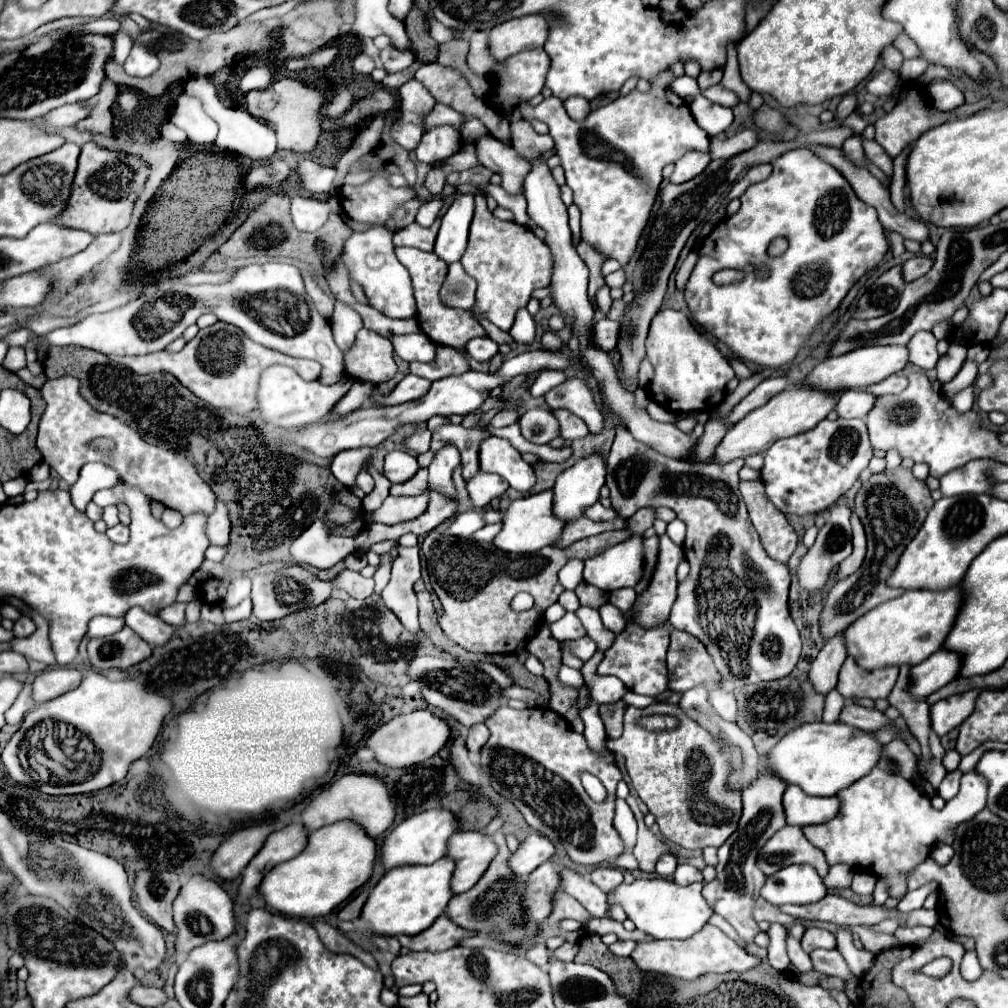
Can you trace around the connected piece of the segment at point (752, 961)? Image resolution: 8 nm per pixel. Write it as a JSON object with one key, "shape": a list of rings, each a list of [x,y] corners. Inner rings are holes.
{"shape":[[[705,924],[695,936],[685,940],[653,940],[637,942],[631,958],[643,972],[661,972],[669,976],[679,976],[685,980],[695,980],[697,976],[709,972],[745,972],[759,964],[759,958],[747,954],[735,940],[723,934],[717,926]]]}

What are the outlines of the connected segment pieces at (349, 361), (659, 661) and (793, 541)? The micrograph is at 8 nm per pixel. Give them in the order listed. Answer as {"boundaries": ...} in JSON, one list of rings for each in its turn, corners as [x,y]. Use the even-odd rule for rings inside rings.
{"boundaries":[[[[361,328],[351,352],[345,354],[345,372],[357,380],[369,380],[373,384],[387,382],[395,376],[397,366],[391,356],[391,344],[387,338]]],[[[627,624],[625,630],[615,638],[615,644],[605,652],[605,658],[597,666],[601,676],[617,676],[625,686],[637,694],[659,696],[669,690],[669,676],[665,666],[665,652],[669,646],[669,626],[663,628],[639,628],[637,624]]],[[[741,482],[741,494],[749,510],[749,518],[767,550],[767,554],[783,564],[791,558],[797,546],[797,534],[765,496],[763,482]]]]}

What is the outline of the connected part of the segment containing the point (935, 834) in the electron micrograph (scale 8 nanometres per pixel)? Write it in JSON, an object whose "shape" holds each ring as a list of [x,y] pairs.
{"shape":[[[873,768],[867,776],[837,792],[837,798],[841,802],[837,816],[825,824],[803,828],[803,834],[823,850],[831,866],[845,862],[855,868],[865,868],[887,880],[891,896],[903,898],[907,892],[905,874],[921,864],[937,842],[951,844],[955,828],[985,808],[987,780],[975,770],[965,772],[959,794],[949,800],[943,810],[935,810],[913,782]]]}

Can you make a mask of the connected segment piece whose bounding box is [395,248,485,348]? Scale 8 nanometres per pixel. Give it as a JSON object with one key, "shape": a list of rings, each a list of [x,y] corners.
{"shape":[[[395,248],[395,254],[397,254],[397,260],[411,274],[413,292],[415,292],[417,310],[419,310],[417,321],[424,334],[427,334],[435,344],[443,344],[443,346],[451,346],[451,348],[465,348],[467,340],[485,336],[485,330],[477,324],[477,320],[473,318],[473,314],[469,310],[449,308],[443,304],[439,292],[441,292],[441,286],[447,276],[447,264],[443,260],[439,260],[439,256],[435,256],[433,252],[423,252],[423,250],[415,250],[415,248]]]}

